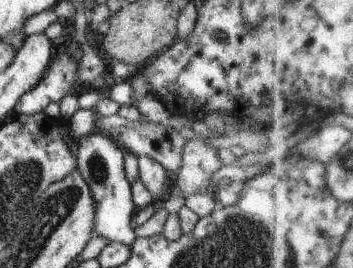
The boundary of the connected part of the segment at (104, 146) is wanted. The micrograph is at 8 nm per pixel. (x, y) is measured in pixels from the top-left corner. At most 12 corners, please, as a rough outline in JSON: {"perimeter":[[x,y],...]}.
{"perimeter":[[110,136],[76,142],[76,169],[96,202],[92,234],[132,244],[124,153]]}

